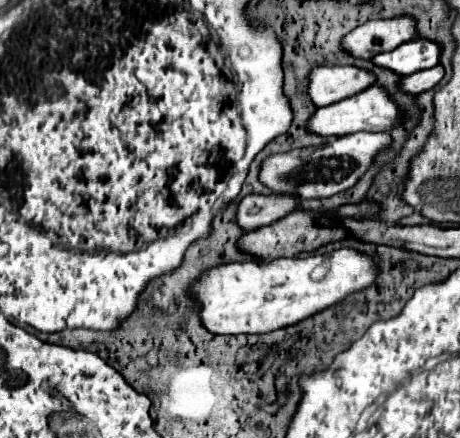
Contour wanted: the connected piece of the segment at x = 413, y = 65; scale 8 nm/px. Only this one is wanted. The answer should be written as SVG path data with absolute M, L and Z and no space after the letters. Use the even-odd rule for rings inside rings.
M414 38L410 42L400 44L392 52L382 52L372 58L372 62L380 68L392 70L398 76L408 76L418 70L426 70L438 64L440 56L440 46L424 40L424 38Z

